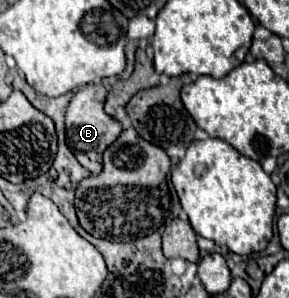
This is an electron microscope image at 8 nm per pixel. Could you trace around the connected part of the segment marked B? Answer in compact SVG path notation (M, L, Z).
M87 84L85 88L81 88L69 102L67 106L67 120L65 120L65 128L67 128L67 146L71 148L71 152L75 154L75 158L95 176L101 172L101 154L103 150L113 144L119 134L121 134L121 124L117 120L113 120L111 116L105 114L103 104L105 104L105 96L107 90L103 84Z

